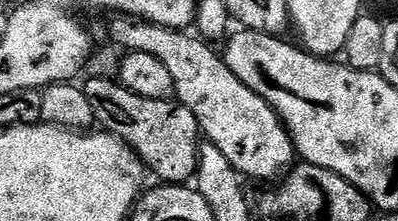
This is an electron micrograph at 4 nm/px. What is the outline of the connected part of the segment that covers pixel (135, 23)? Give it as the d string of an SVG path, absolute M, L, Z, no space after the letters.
M116 16L111 20L113 22L108 26L107 37L127 52L147 52L149 56L155 56L157 60L162 60L162 64L166 64L166 69L174 80L175 101L181 102L186 108L190 108L190 112L194 112L194 120L198 120L201 135L214 143L221 150L222 156L226 156L226 160L230 160L230 164L234 164L234 168L245 179L279 179L297 161L298 155L295 146L292 145L292 138L280 123L280 117L276 115L274 108L270 108L270 104L266 104L266 100L262 100L258 92L250 92L250 88L246 88L246 84L242 84L242 80L238 80L234 72L230 72L223 57L217 51L215 54L212 51L215 49L203 38L192 32L171 30L139 18Z

